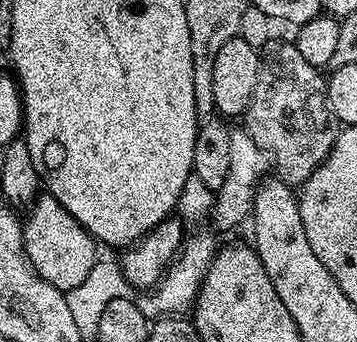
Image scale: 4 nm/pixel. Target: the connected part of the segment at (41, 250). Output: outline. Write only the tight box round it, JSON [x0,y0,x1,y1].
[22,195,97,290]

